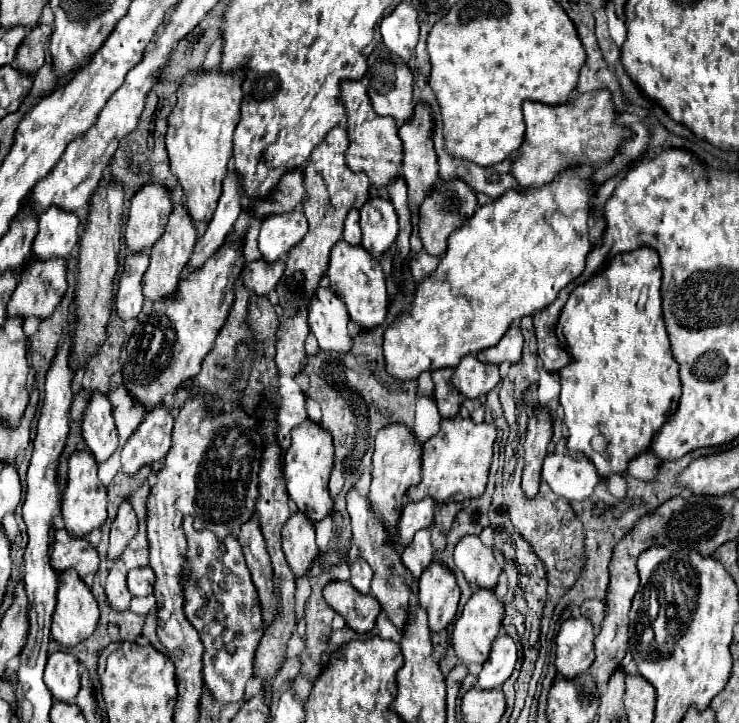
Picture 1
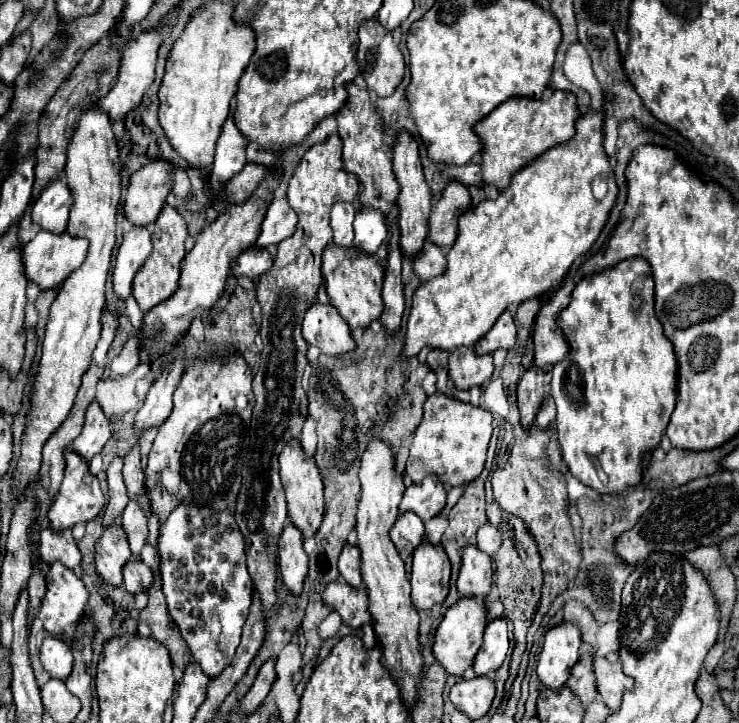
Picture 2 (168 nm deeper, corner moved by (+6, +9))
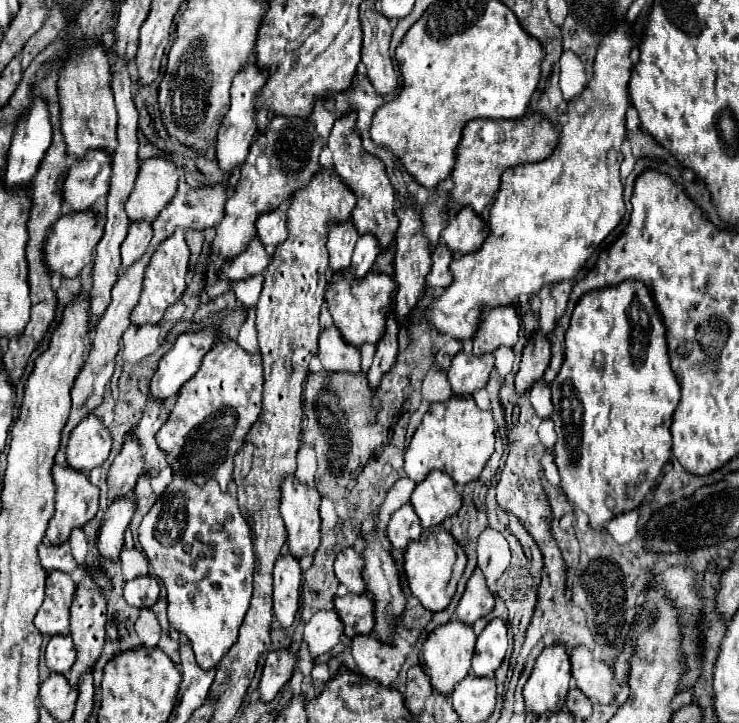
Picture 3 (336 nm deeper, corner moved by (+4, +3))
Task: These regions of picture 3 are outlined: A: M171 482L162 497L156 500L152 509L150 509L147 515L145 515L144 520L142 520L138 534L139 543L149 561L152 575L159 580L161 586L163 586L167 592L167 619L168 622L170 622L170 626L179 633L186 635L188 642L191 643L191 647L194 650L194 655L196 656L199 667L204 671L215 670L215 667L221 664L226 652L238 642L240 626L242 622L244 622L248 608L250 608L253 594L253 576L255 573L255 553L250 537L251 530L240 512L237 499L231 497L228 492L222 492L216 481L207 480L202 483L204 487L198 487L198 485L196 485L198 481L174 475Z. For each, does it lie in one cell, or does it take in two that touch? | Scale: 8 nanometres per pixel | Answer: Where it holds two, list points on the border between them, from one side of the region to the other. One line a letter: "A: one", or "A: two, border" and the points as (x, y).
A: one

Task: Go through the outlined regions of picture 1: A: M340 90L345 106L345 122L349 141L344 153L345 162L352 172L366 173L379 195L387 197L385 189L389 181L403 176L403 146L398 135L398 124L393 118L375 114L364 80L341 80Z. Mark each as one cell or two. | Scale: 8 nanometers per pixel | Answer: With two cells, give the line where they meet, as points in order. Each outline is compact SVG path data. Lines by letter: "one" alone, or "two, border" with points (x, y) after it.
A: one

